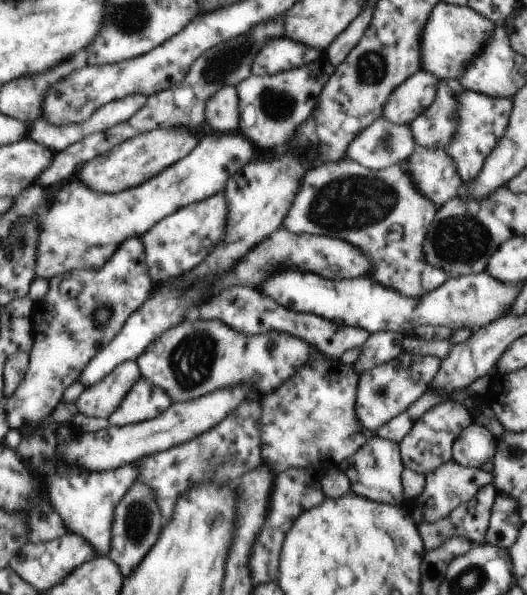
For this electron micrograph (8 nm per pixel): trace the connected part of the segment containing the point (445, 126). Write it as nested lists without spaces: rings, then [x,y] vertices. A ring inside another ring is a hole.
[[[440,79],[436,98],[429,108],[418,118],[414,118],[410,126],[410,134],[414,136],[414,144],[423,148],[444,149],[454,138],[456,106],[458,94],[465,90],[456,79]]]

